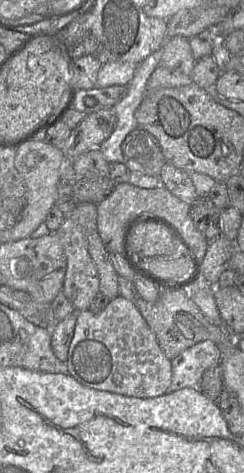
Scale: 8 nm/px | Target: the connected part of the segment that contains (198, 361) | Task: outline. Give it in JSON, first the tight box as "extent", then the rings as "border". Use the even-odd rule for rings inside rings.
{"extent":[166,340,220,393],"border":[[[211,340],[184,350],[172,359],[172,381],[166,393],[183,388],[199,390],[204,372],[220,362],[220,349]]]}

